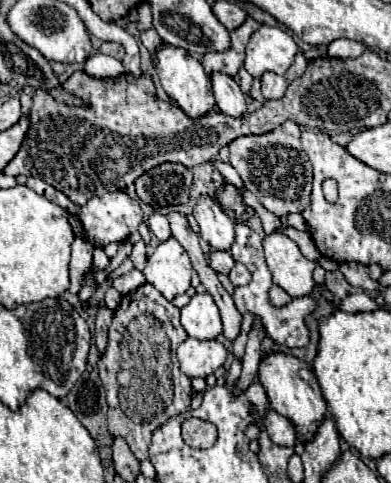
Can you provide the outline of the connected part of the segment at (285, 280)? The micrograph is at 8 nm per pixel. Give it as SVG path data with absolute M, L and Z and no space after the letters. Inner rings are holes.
M268 234L264 238L264 252L274 284L284 288L292 298L302 298L312 294L314 290L312 272L318 264L338 266L334 260L324 256L318 260L308 260L306 256L302 256L296 242L292 242L284 234Z

